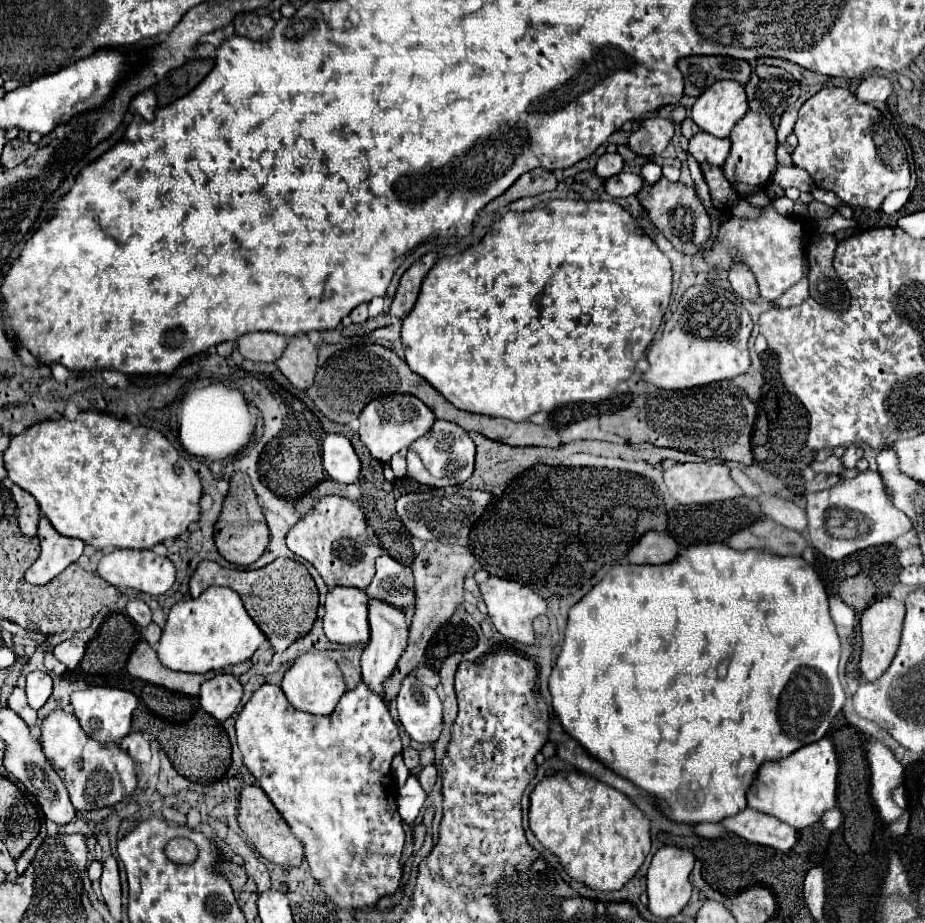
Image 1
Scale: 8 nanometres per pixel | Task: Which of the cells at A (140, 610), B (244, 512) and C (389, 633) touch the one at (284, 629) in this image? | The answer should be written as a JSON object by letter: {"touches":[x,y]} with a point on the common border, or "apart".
{"A":"apart","B":{"touches":[238,567]},"C":"apart"}

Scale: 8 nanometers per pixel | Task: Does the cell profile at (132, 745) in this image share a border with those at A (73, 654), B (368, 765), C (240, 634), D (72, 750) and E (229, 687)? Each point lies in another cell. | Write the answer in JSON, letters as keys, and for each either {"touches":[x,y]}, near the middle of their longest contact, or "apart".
{"A":"apart","B":"apart","C":"apart","D":{"touches":[125,752]},"E":"apart"}

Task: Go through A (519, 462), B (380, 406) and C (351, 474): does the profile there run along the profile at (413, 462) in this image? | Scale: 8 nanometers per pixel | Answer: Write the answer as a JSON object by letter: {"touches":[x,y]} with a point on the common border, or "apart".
{"A":{"touches":[474,457]},"B":{"touches":[422,435]},"C":"apart"}

